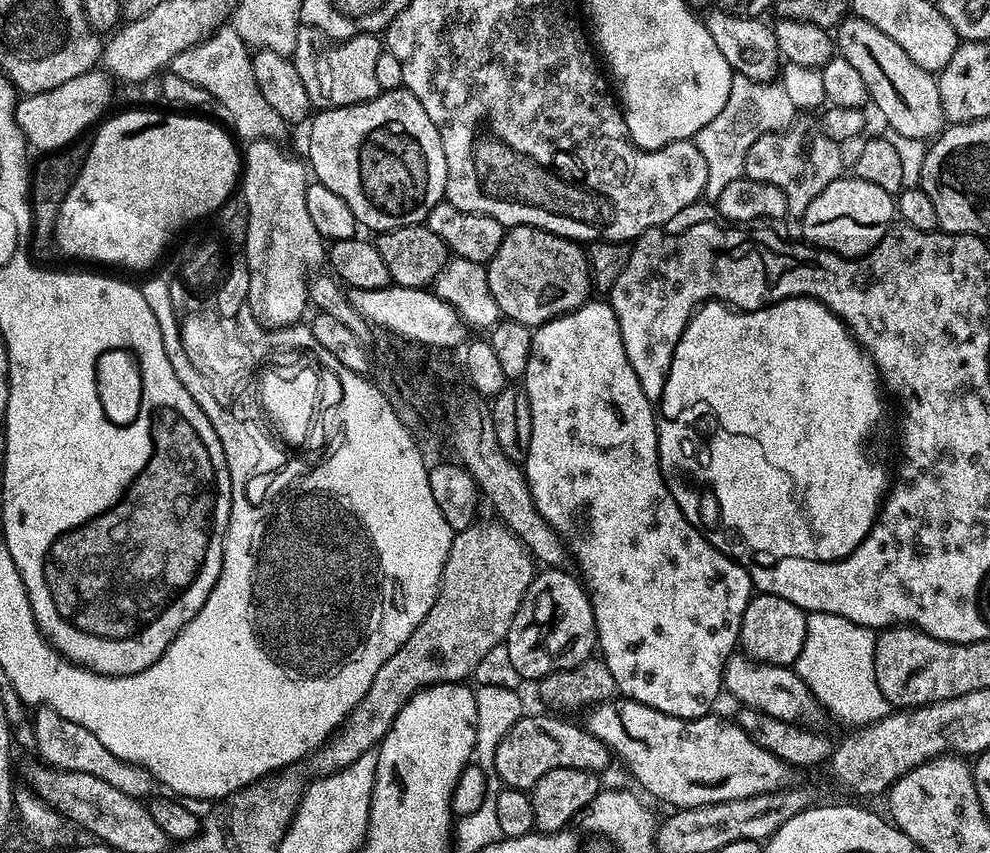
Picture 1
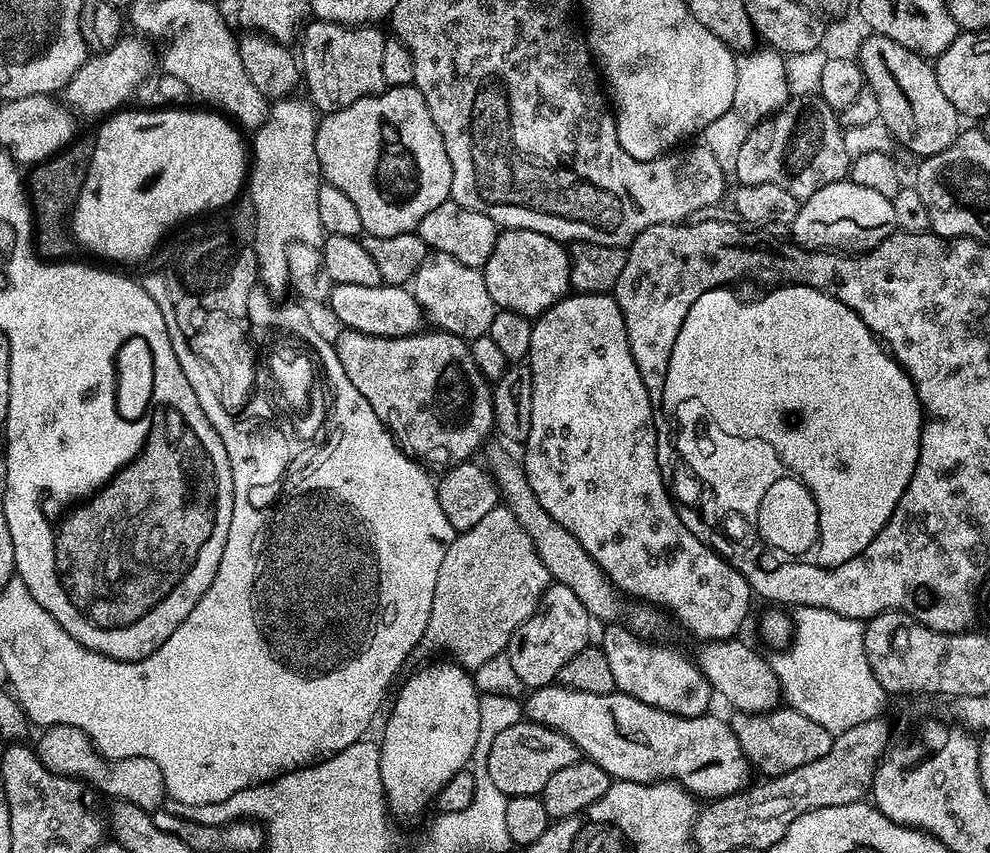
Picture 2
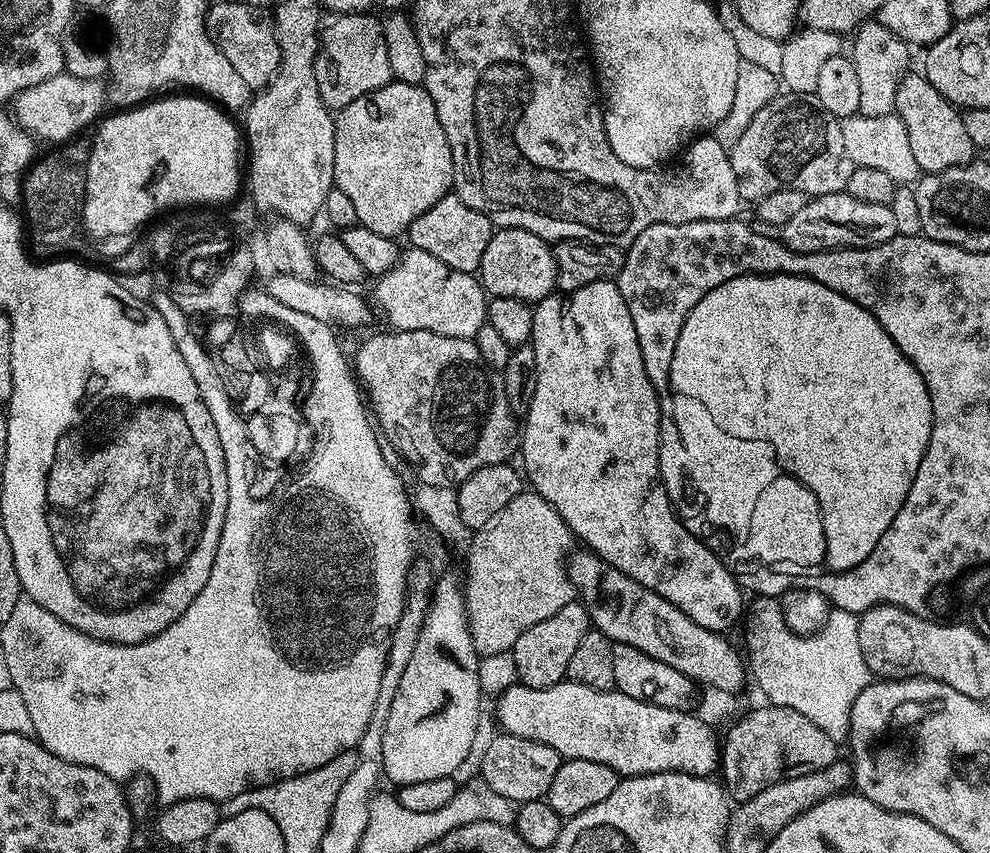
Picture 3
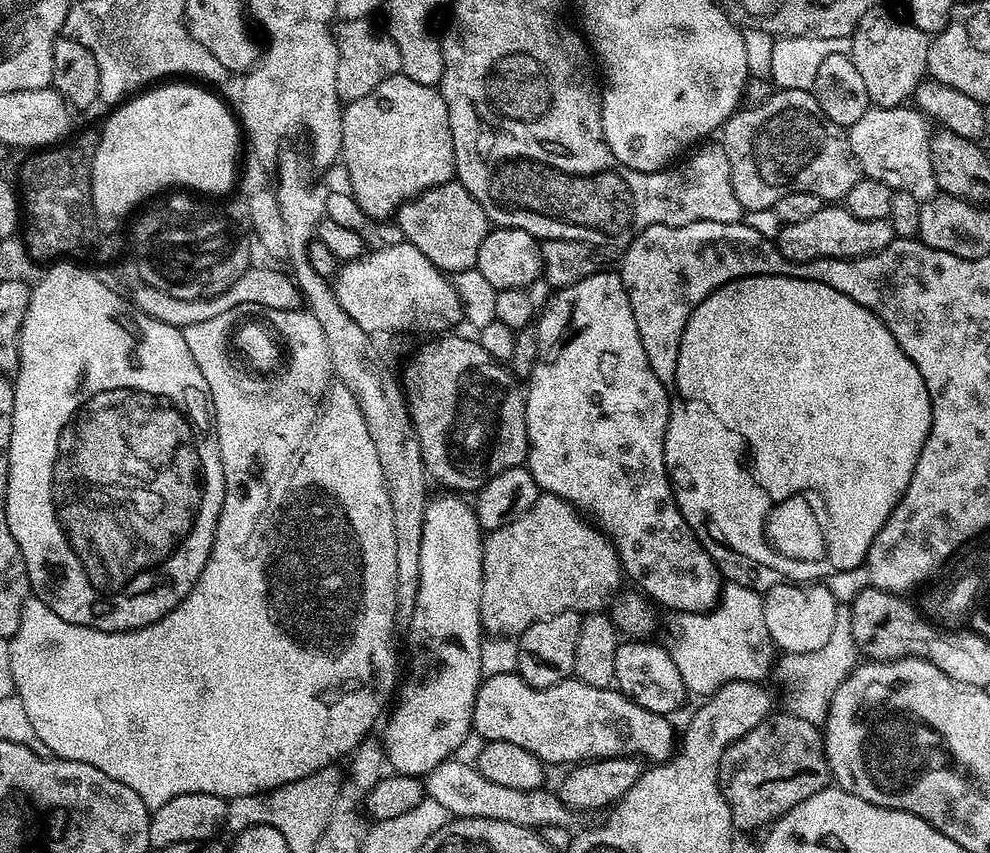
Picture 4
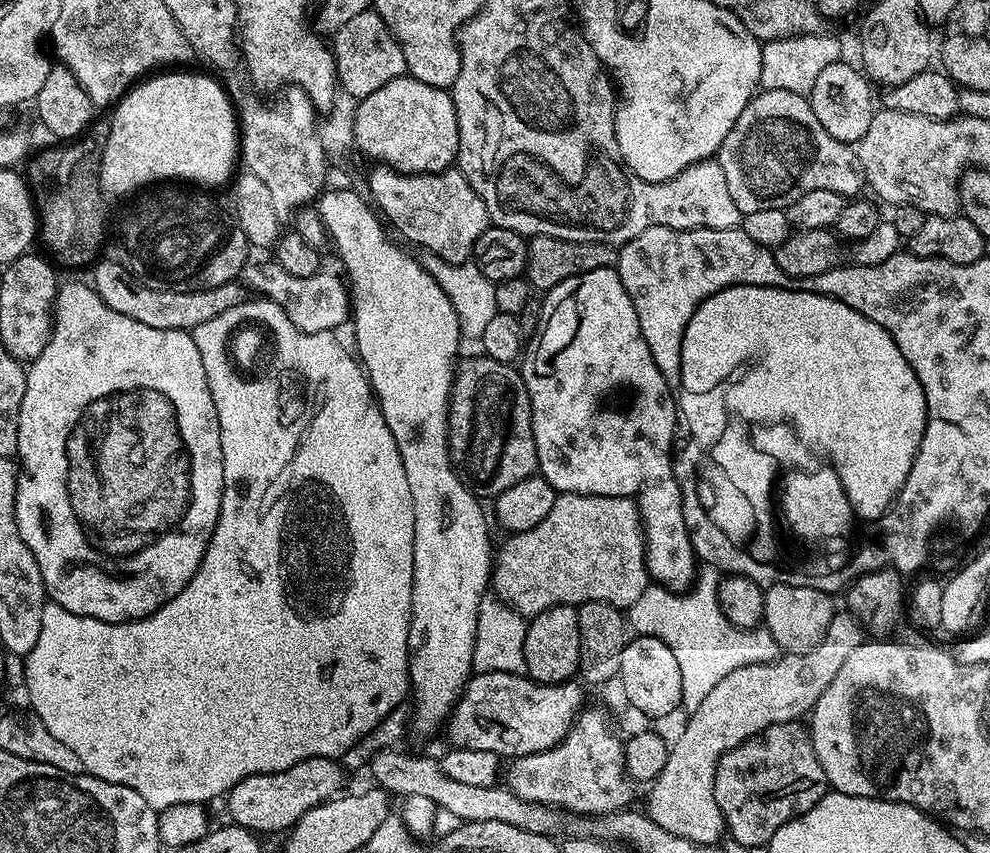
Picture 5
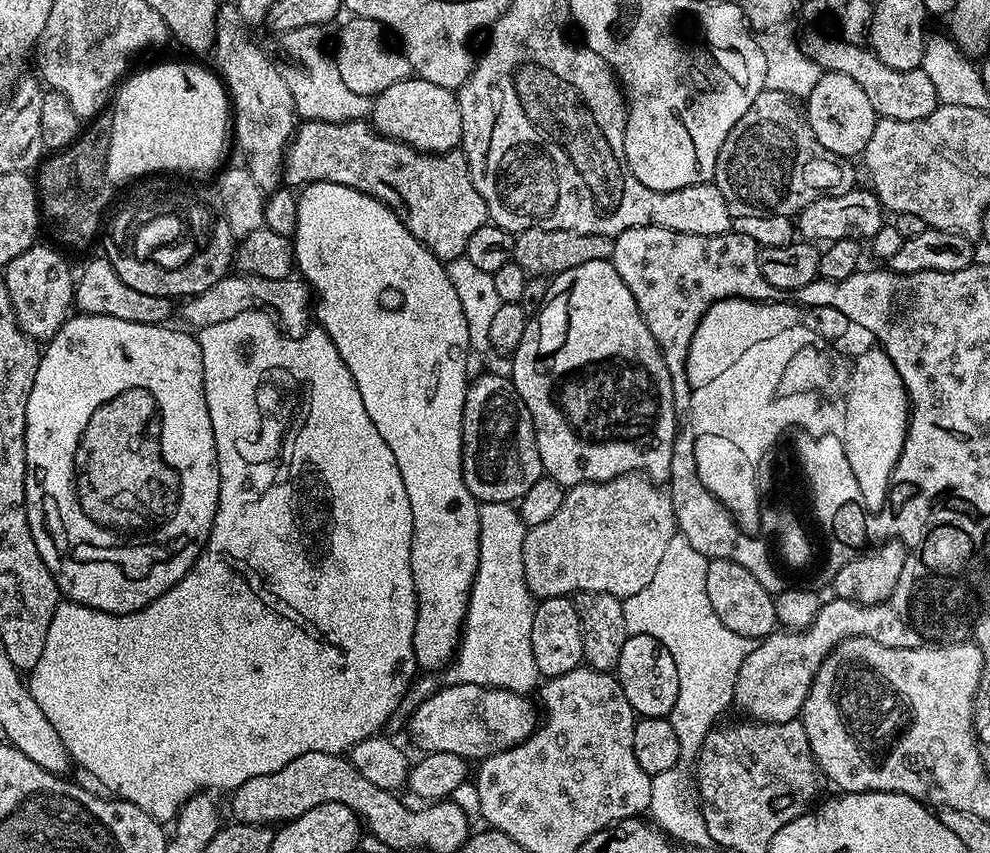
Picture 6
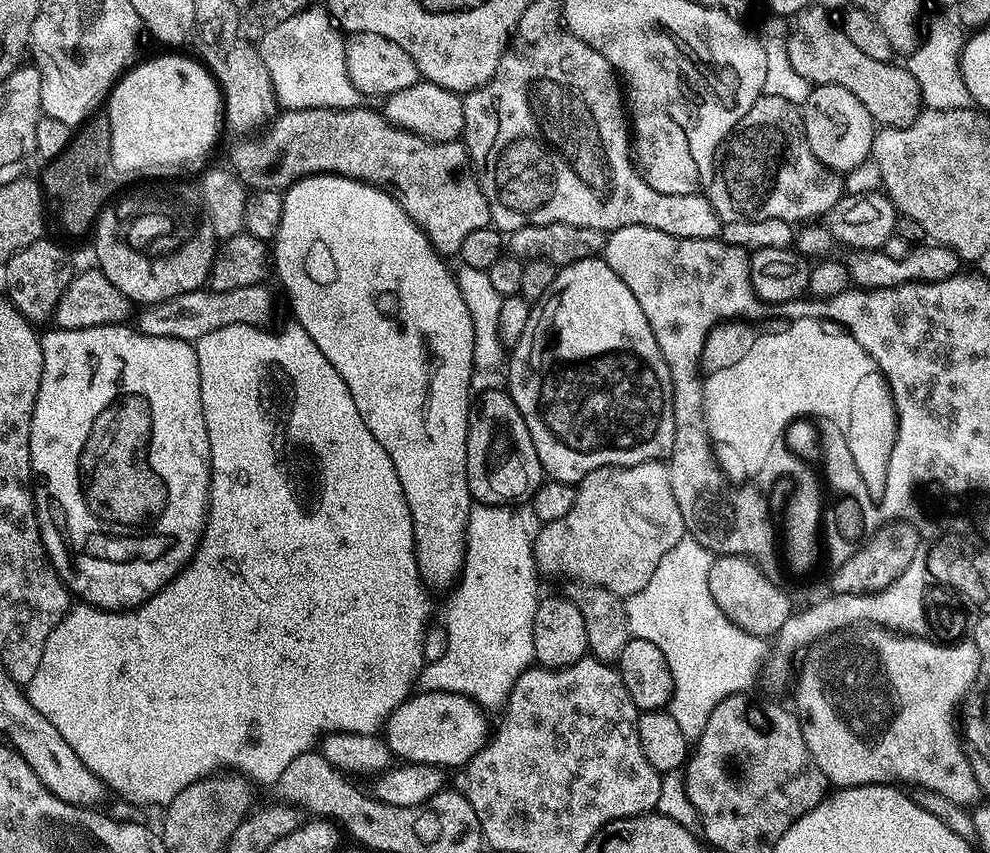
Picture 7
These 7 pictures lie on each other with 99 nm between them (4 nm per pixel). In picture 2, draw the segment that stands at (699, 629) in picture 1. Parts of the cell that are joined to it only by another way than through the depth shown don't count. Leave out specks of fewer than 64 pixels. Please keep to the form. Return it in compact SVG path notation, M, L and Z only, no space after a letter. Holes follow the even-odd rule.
M569 294L559 300L553 308L547 308L540 316L535 317L532 325L532 337L530 338L530 350L526 361L532 370L532 381L534 382L534 398L532 399L532 413L530 414L530 434L522 451L522 467L538 502L542 502L542 510L554 518L554 522L561 524L598 562L600 569L612 579L621 593L635 598L640 592L700 592L692 580L704 580L704 592L728 592L728 633L735 637L748 616L748 607L754 601L754 593L748 584L748 579L735 568L734 565L722 559L713 548L708 547L699 540L678 518L676 505L665 484L658 458L656 457L656 430L652 419L652 408L650 398L646 394L646 386L642 386L642 374L638 374L638 366L634 366L634 354L630 354L630 342L626 334L626 326L622 318L622 310L616 305L611 295L585 296L583 294ZM616 626L605 627L608 629L604 632L602 647L619 691L675 716L703 716L709 711L708 703L714 700L714 693L707 678L700 673L699 663L692 661L691 664L682 653L641 638L631 627L612 627Z

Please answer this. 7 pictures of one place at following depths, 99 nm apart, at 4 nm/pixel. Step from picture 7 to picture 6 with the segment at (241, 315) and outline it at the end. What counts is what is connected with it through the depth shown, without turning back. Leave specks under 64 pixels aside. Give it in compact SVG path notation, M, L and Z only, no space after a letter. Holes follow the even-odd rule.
M229 274L222 278L222 282L214 282L214 286L210 286L210 290L202 290L202 294L187 297L179 305L178 320L180 316L181 322L179 321L179 323L181 325L192 330L199 330L206 326L214 326L217 322L238 318L238 314L256 314L261 310L267 310L274 317L284 335L298 337L309 331L310 309L313 304L314 300L310 295L307 283L301 282L299 279L271 280L257 276Z

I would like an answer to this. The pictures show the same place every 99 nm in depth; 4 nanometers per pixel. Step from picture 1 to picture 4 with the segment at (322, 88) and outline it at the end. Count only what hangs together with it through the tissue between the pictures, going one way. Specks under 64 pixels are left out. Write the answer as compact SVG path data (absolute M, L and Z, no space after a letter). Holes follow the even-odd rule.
M371 19L346 20L335 29L334 35L338 46L338 78L336 92L341 101L347 102L366 98L374 86L386 82L386 78L400 72L400 51L394 38L388 36L383 27L375 28Z

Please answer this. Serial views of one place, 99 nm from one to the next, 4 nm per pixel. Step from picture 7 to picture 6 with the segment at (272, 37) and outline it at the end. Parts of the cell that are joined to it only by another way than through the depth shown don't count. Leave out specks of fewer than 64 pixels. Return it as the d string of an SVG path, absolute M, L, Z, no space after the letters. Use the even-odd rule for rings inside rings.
M300 27L281 37L285 52L295 63L290 70L285 71L285 76L291 97L294 98L297 115L303 121L316 120L339 124L342 121L367 119L372 113L373 99L347 89L329 47L327 50L324 46L323 32L325 31L321 27Z

